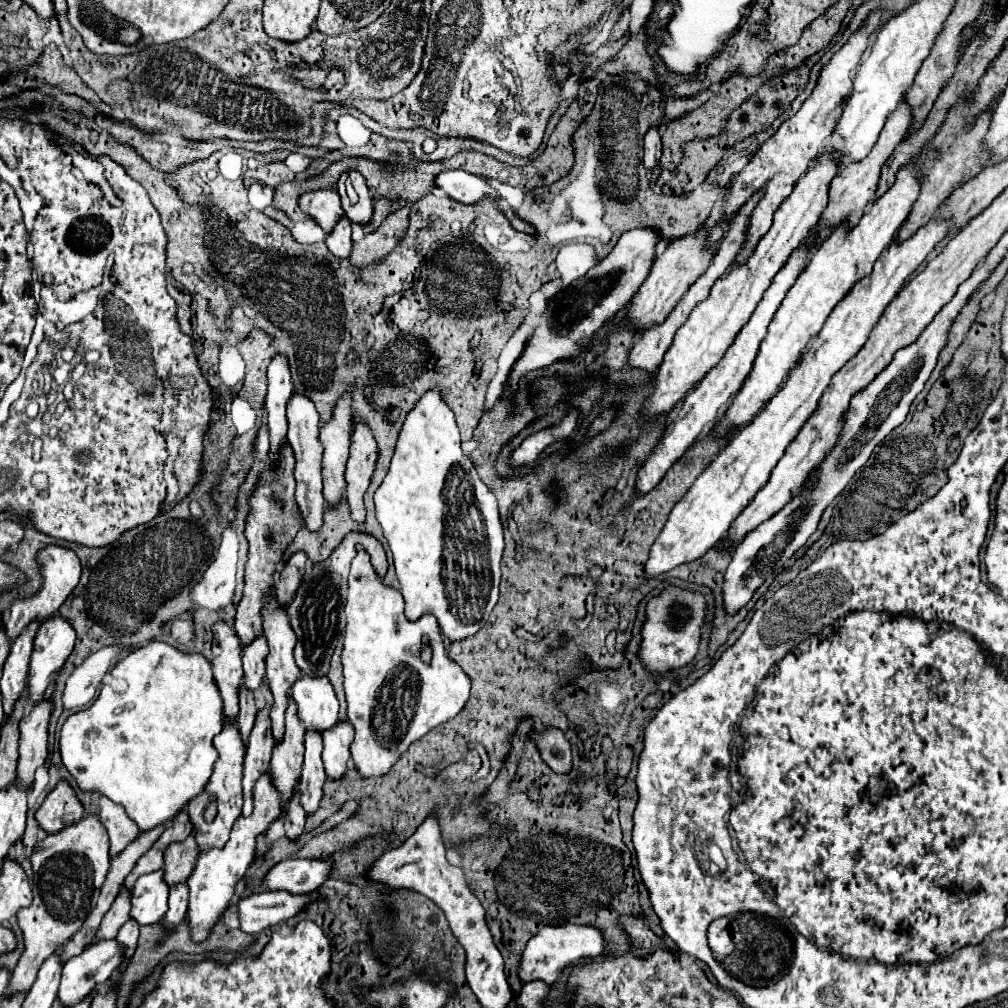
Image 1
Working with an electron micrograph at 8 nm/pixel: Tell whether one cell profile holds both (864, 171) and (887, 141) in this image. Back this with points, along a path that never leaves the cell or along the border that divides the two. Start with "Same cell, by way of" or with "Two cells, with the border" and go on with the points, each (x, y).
Same cell, by way of (878, 157)

